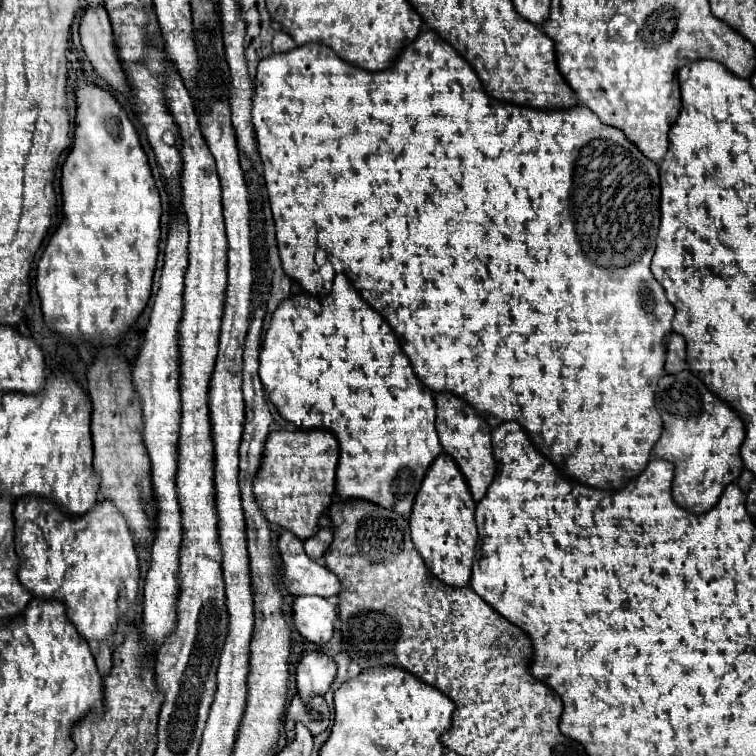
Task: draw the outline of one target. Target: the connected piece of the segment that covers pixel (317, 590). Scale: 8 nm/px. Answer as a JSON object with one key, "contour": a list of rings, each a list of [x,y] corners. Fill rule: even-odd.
{"contour":[[[284,530],[278,538],[278,552],[282,558],[282,584],[292,596],[316,594],[330,598],[340,592],[338,578],[316,560],[310,560],[304,552],[302,540]]]}

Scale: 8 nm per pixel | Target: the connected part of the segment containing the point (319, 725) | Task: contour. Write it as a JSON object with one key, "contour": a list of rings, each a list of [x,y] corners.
{"contour":[[[296,694],[286,708],[286,718],[292,722],[302,722],[312,732],[312,736],[316,736],[328,728],[330,712],[322,696],[314,696],[312,700],[302,702],[302,698]]]}

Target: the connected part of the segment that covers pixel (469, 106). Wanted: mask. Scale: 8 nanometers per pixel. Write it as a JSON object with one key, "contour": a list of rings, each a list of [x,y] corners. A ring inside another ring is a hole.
{"contour":[[[432,30],[420,32],[420,36],[410,46],[406,46],[402,50],[402,56],[394,62],[394,66],[390,66],[384,72],[368,72],[368,70],[356,68],[356,66],[340,60],[330,48],[324,48],[322,44],[306,44],[306,46],[298,46],[286,54],[272,54],[272,56],[260,60],[254,84],[256,84],[256,90],[254,90],[254,102],[252,102],[252,118],[254,118],[258,152],[260,152],[262,164],[264,164],[264,182],[266,182],[270,208],[272,208],[274,222],[276,222],[276,240],[278,240],[278,250],[280,250],[280,260],[282,260],[284,272],[292,280],[296,280],[312,296],[326,296],[326,292],[330,292],[332,272],[346,274],[350,278],[350,282],[354,284],[354,288],[360,292],[360,296],[390,324],[394,334],[398,332],[402,350],[406,352],[406,348],[408,348],[406,354],[410,358],[412,370],[432,392],[452,392],[452,394],[460,396],[480,416],[484,416],[492,426],[496,426],[498,422],[506,422],[506,420],[514,420],[514,422],[522,424],[522,428],[530,436],[532,444],[544,456],[548,456],[550,462],[554,462],[554,464],[562,462],[562,468],[564,468],[568,478],[572,478],[580,484],[590,484],[592,488],[608,490],[608,488],[622,488],[628,480],[638,476],[644,470],[644,466],[648,464],[652,446],[656,444],[656,440],[662,434],[662,420],[660,420],[660,414],[654,406],[654,382],[664,374],[664,356],[666,354],[662,348],[662,338],[666,338],[672,332],[672,318],[674,318],[674,306],[668,302],[664,288],[658,284],[658,280],[650,272],[650,260],[652,260],[652,254],[656,248],[656,234],[658,234],[658,226],[660,226],[658,164],[648,160],[642,152],[638,152],[638,148],[624,136],[624,132],[602,124],[598,120],[598,116],[594,116],[594,112],[586,106],[574,106],[570,110],[534,110],[534,108],[516,106],[516,104],[508,104],[508,102],[496,102],[496,100],[492,106],[492,98],[484,92],[482,82],[478,80],[478,76],[470,68],[470,64],[458,52],[454,52],[454,48],[450,48],[450,44],[440,40],[440,36],[436,36],[436,32],[432,32]],[[658,342],[660,342],[660,360],[656,360],[652,356],[654,346]]]}

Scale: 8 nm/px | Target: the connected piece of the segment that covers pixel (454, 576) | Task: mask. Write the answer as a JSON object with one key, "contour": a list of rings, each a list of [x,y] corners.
{"contour":[[[440,454],[434,460],[434,464],[430,466],[428,474],[424,476],[422,488],[416,494],[416,502],[414,502],[414,508],[412,508],[412,514],[410,514],[410,528],[412,528],[414,548],[420,552],[426,566],[430,568],[430,572],[434,572],[436,578],[442,580],[444,584],[468,586],[468,582],[470,582],[474,550],[476,550],[476,540],[478,540],[474,510],[476,510],[476,502],[474,502],[470,490],[466,486],[466,480],[464,480],[462,472],[458,470],[458,466],[454,464],[454,460],[448,454]]]}

